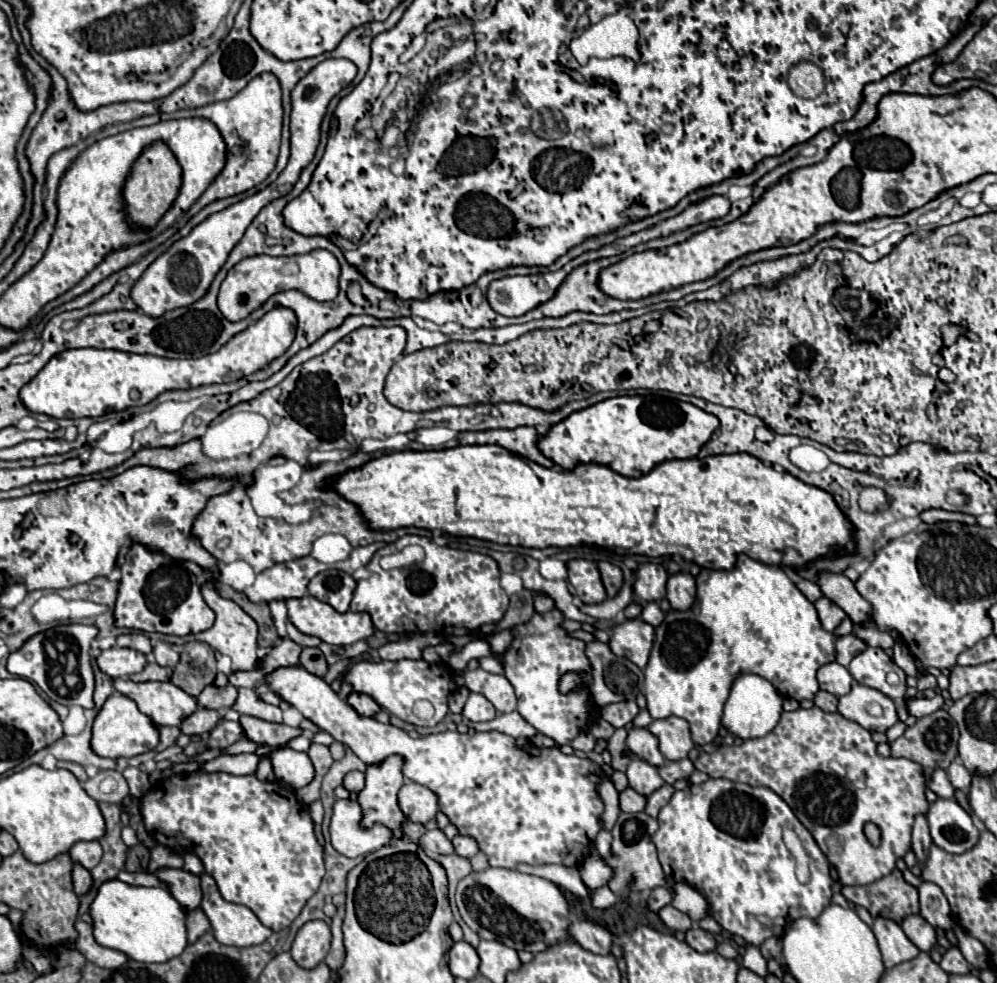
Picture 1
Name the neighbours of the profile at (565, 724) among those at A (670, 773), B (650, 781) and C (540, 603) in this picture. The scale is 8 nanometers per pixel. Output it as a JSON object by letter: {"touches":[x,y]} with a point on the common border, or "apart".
{"A":"apart","B":"apart","C":{"touches":[545,612]}}

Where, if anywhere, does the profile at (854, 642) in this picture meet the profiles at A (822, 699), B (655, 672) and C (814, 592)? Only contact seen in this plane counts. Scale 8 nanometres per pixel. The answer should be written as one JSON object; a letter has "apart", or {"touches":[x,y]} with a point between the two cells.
{"A":"apart","B":{"touches":[835,650]},"C":"apart"}

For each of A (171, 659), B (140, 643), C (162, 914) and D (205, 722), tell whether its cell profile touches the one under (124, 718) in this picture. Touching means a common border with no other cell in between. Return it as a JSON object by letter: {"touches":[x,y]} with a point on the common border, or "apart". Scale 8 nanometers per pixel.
{"A":"apart","B":"apart","C":"apart","D":"apart"}

